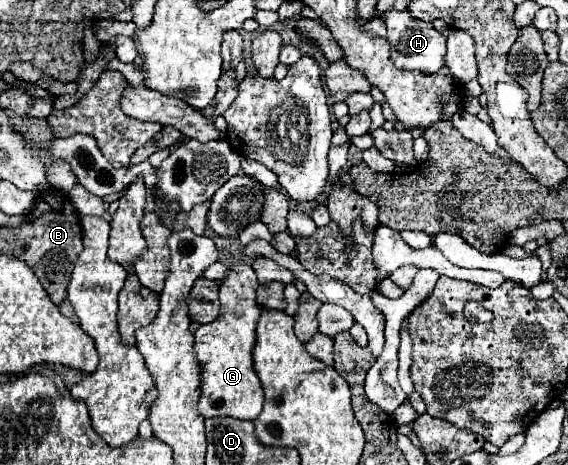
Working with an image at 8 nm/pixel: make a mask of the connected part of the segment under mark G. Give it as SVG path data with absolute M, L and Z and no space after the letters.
M237 262L229 268L229 274L223 278L219 284L219 300L221 300L221 310L219 316L211 324L203 324L195 332L195 352L201 362L201 400L199 400L199 412L205 418L213 416L231 416L239 420L255 420L261 412L263 406L263 388L261 382L253 370L253 342L255 342L255 326L261 314L261 308L255 300L259 280L253 272L253 268L247 262Z

